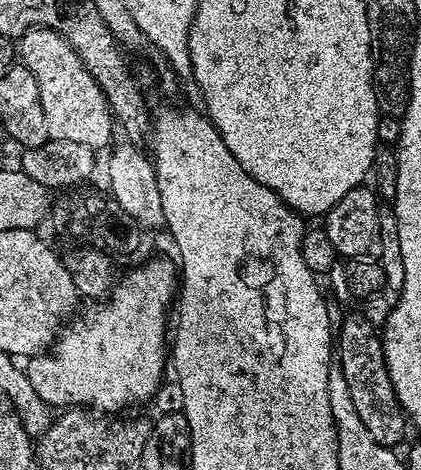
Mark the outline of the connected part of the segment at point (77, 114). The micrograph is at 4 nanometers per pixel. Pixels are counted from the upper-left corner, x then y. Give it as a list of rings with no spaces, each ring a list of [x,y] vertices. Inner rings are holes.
[[[33,26],[18,39],[18,62],[38,83],[49,139],[70,140],[94,151],[103,151],[103,146],[112,138],[112,130],[114,134],[114,119],[94,76],[86,72],[82,60],[78,60],[78,52],[70,48],[68,41],[45,26]]]

